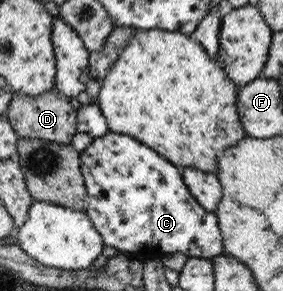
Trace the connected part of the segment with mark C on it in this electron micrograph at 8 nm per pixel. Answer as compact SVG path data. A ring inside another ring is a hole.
M108 130L103 136L94 138L79 152L78 157L87 199L84 213L105 246L111 246L142 262L147 259L161 259L173 252L202 259L221 255L222 236L215 213L207 212L191 196L183 184L179 168L160 154L130 136Z

